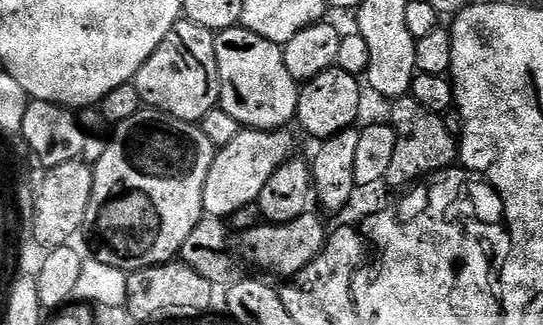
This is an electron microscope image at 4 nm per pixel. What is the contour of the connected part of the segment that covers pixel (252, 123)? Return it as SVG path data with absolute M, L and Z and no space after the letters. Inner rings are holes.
M245 27L230 28L224 32L218 33L215 37L215 53L217 54L217 70L219 71L219 103L218 107L225 110L225 114L233 114L233 118L237 118L237 122L244 129L254 130L256 132L273 132L283 130L288 127L287 123L296 119L295 111L299 105L300 85L293 78L293 74L289 74L289 70L285 70L285 58L283 57L283 49L278 44L269 42L265 38L261 38L261 34L253 34L253 30Z

